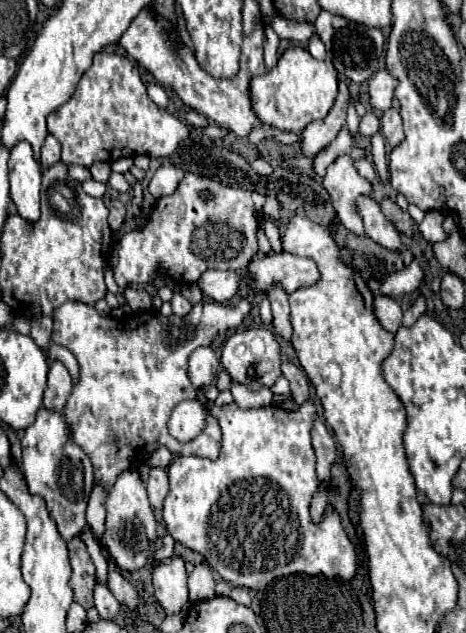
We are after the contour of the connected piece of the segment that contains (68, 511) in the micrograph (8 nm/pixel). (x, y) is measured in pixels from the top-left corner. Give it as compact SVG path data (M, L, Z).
M45 408L39 410L35 424L31 424L25 430L21 446L23 446L21 470L27 480L27 488L31 494L37 494L45 500L47 512L55 520L61 538L69 542L85 526L87 496L93 490L93 466L87 454L79 446L69 442L65 418L53 410Z

